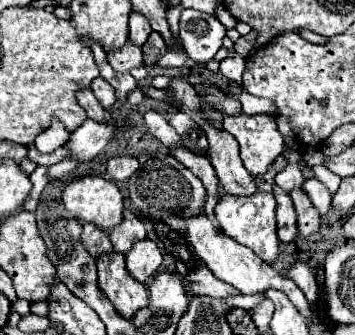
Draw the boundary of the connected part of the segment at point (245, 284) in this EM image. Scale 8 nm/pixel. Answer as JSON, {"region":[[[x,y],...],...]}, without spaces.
{"region":[[[197,214],[193,218],[187,220],[185,224],[185,238],[187,242],[191,244],[193,252],[203,260],[203,264],[213,272],[217,274],[217,278],[221,278],[223,282],[235,286],[239,292],[243,294],[255,294],[255,292],[265,292],[267,288],[275,288],[275,290],[283,290],[291,302],[301,310],[303,316],[311,316],[311,310],[309,310],[309,304],[305,302],[305,296],[303,292],[295,286],[295,282],[283,278],[281,274],[277,274],[269,264],[261,262],[249,248],[241,246],[239,242],[235,242],[233,238],[225,236],[223,230],[219,226],[215,226],[213,222],[209,222],[209,218],[205,218],[205,214]]]}

